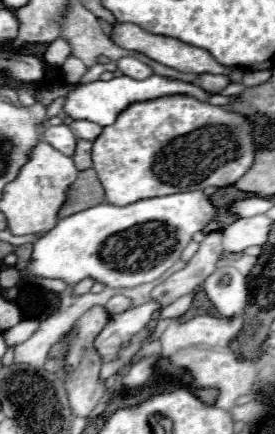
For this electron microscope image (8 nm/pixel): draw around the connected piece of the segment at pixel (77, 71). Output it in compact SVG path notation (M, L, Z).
M69 57L65 63L63 63L63 67L61 67L61 71L63 71L63 77L65 77L65 81L67 83L79 83L79 79L85 75L85 65L79 61L79 59L75 59L75 57Z

